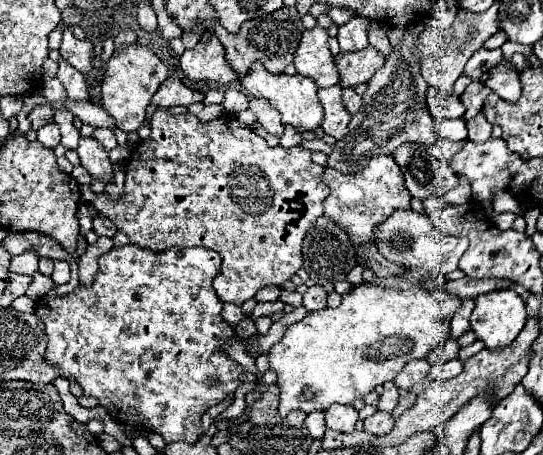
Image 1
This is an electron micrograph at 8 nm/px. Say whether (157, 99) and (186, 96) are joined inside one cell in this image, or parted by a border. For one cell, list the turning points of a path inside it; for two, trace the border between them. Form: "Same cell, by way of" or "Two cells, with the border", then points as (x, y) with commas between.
Same cell, by way of (171, 96)

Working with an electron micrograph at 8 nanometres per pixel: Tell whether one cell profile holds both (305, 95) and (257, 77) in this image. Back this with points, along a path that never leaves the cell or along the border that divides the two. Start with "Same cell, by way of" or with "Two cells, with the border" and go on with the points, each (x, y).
Same cell, by way of (304, 98)

